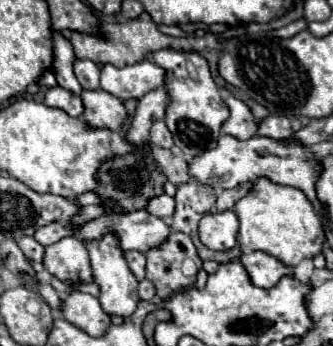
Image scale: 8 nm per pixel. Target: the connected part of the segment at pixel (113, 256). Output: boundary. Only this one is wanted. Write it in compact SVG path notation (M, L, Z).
M105 235L101 241L85 243L85 247L89 249L89 255L91 255L93 279L101 287L99 303L101 303L103 311L109 313L109 315L117 315L117 317L129 317L129 315L133 315L135 307L139 303L137 279L135 279L135 275L131 275L131 269L127 267L125 259L123 259L123 251L119 249L115 237L113 235Z

